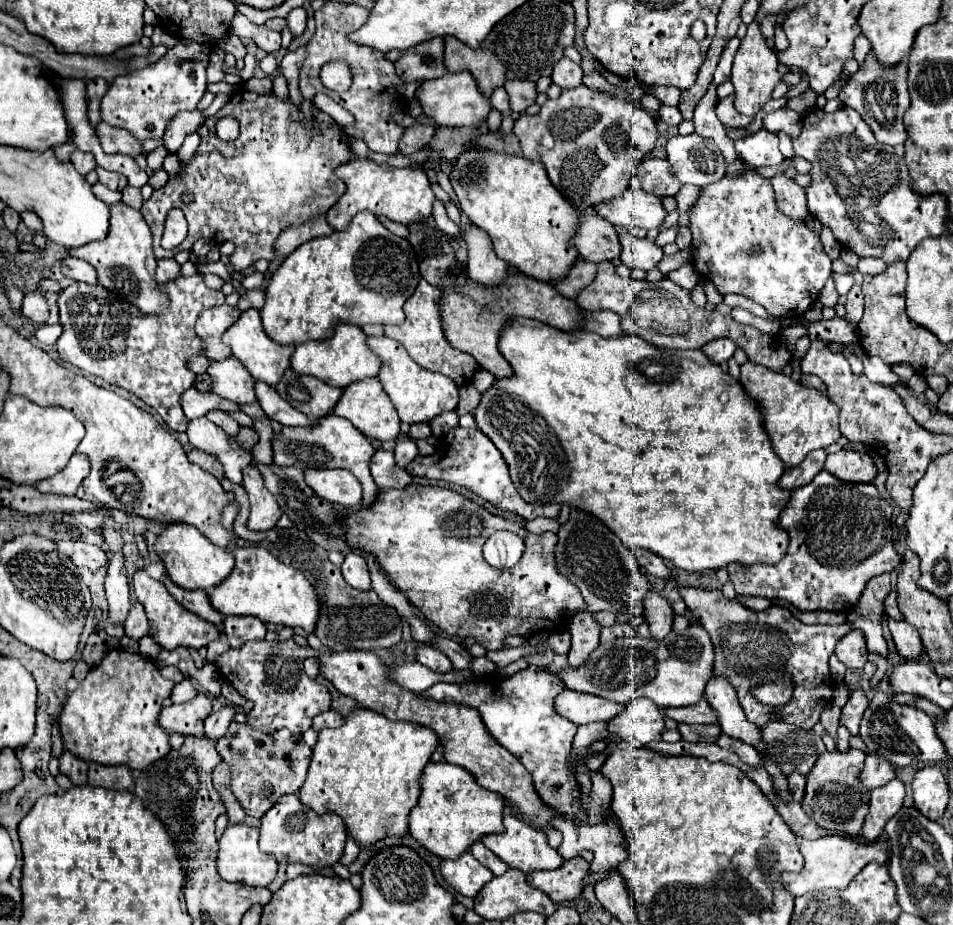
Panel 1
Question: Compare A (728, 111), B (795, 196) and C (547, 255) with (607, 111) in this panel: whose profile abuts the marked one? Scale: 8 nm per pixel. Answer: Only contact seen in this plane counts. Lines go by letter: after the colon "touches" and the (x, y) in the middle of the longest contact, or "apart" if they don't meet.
A: apart
B: apart
C: touches (552, 182)

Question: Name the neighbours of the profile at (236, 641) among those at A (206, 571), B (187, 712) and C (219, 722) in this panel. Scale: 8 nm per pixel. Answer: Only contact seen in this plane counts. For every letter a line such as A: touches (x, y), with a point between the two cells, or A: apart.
A: apart
B: apart
C: apart

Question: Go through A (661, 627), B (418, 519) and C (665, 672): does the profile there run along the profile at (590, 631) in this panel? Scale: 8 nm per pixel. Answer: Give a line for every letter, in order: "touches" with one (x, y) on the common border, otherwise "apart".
A: apart
B: touches (577, 613)
C: touches (585, 659)

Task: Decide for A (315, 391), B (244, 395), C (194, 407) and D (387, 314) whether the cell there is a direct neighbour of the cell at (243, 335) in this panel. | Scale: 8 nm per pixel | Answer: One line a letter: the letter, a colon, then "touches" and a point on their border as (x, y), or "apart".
A: touches (282, 376)
B: touches (243, 365)
C: apart
D: touches (268, 334)

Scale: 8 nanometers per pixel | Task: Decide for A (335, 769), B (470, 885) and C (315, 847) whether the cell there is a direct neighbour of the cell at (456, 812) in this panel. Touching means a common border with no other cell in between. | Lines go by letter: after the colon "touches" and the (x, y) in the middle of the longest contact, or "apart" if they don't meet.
A: touches (418, 796)
B: touches (457, 857)
C: apart

